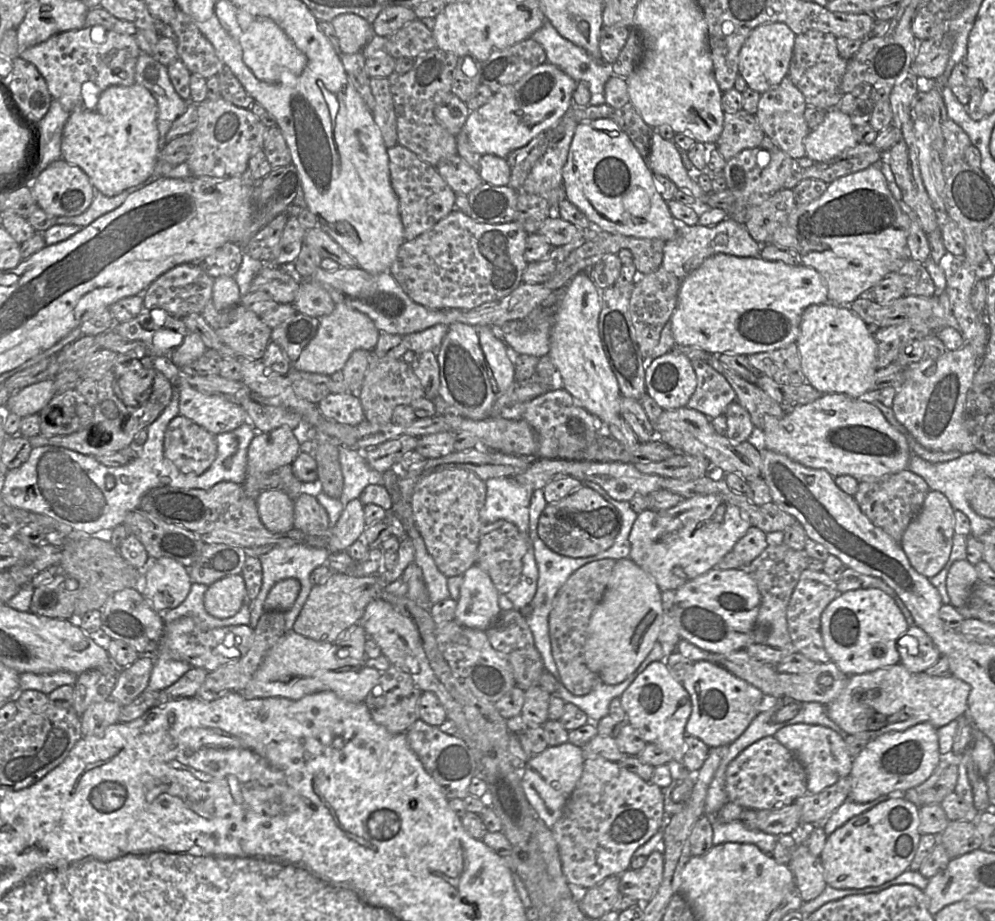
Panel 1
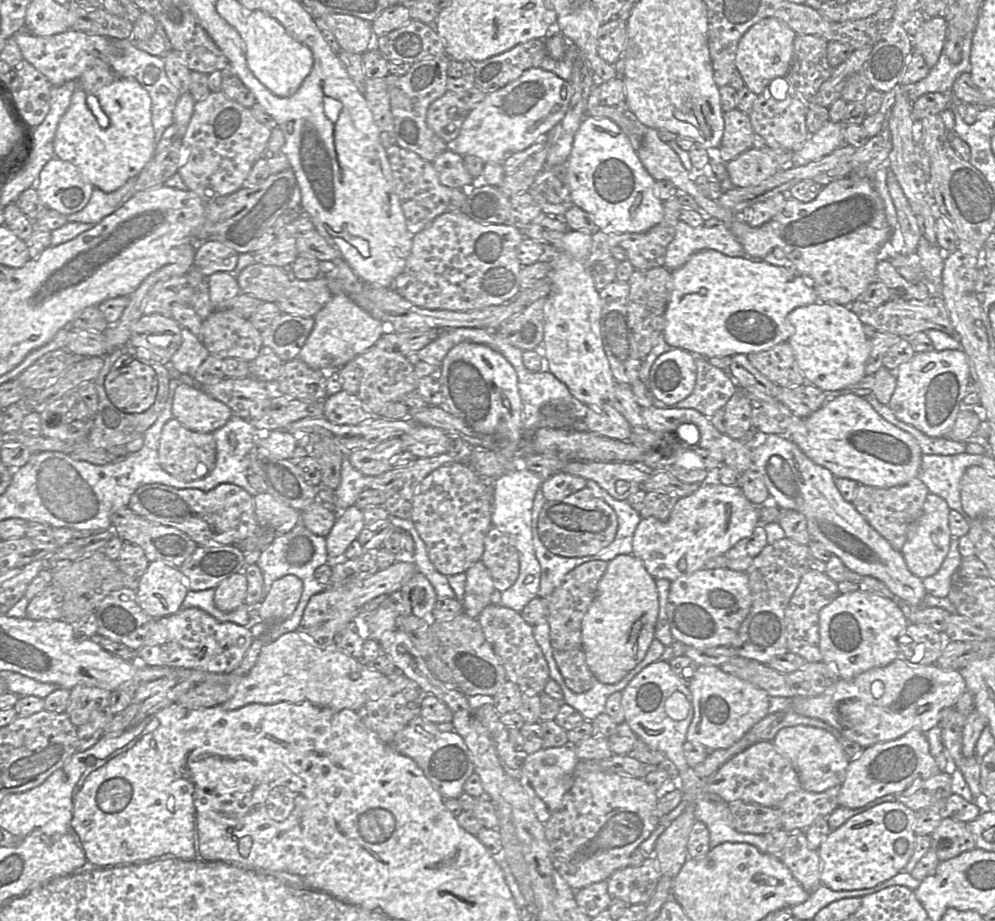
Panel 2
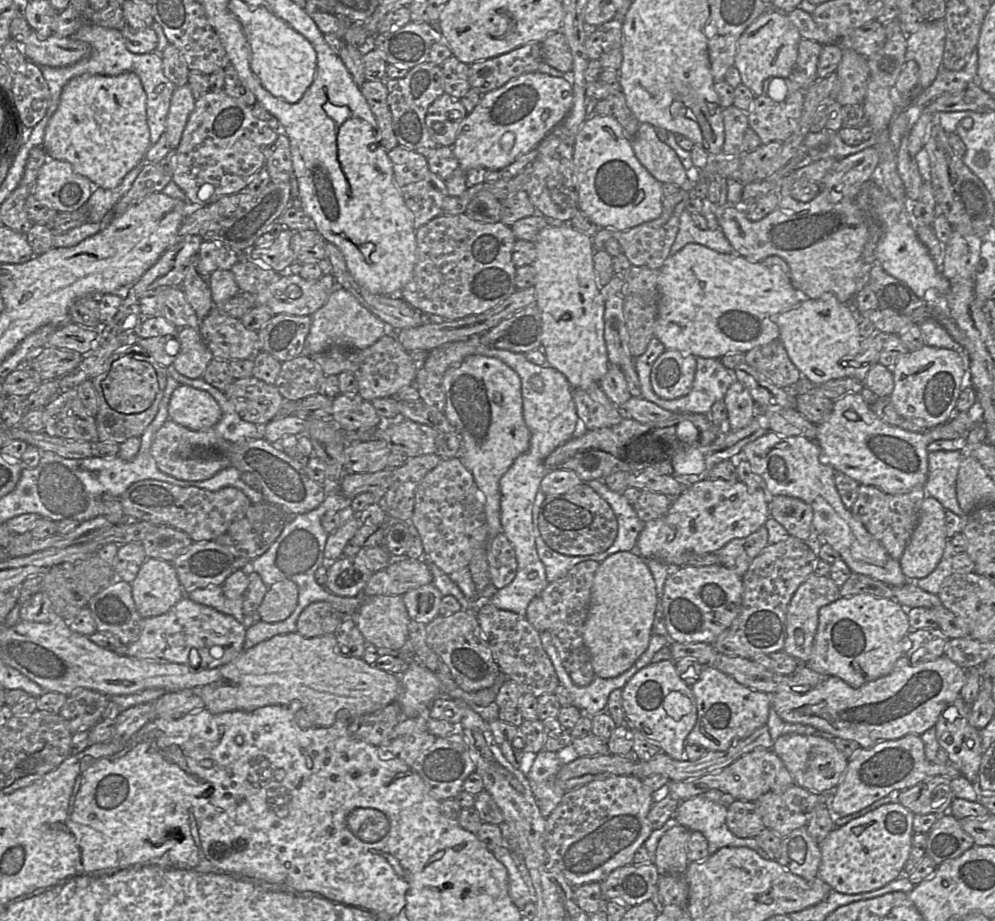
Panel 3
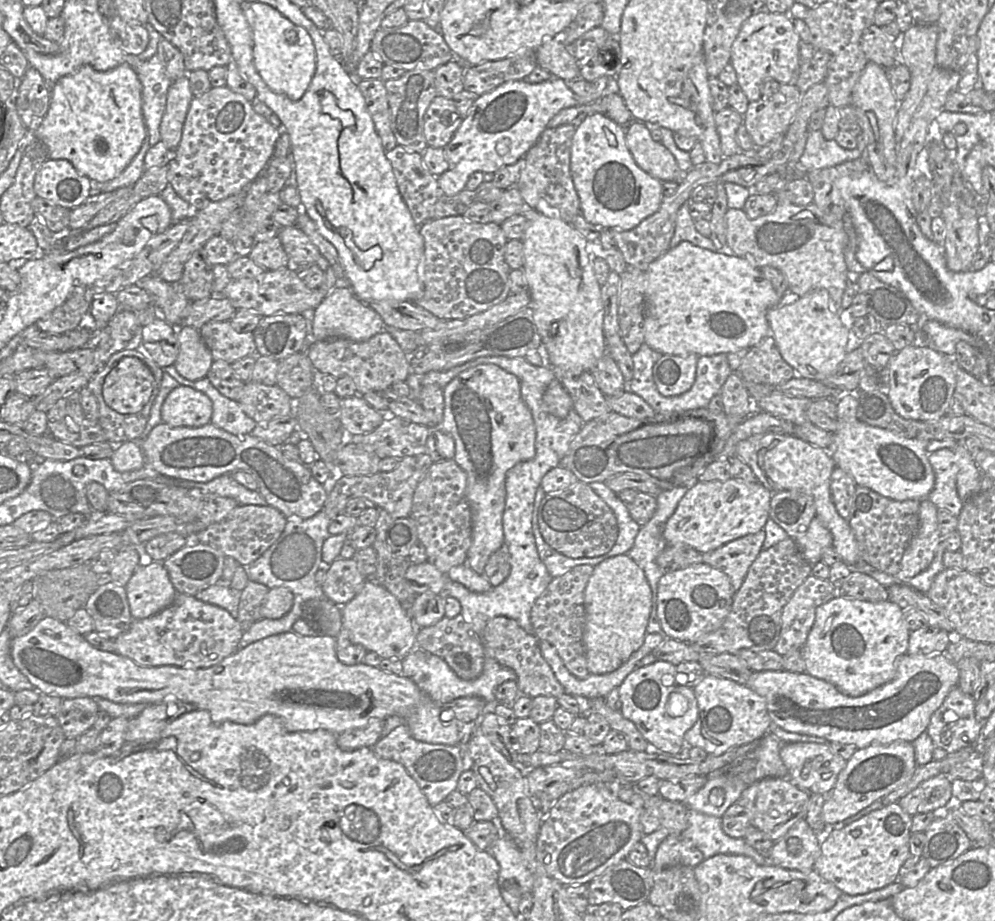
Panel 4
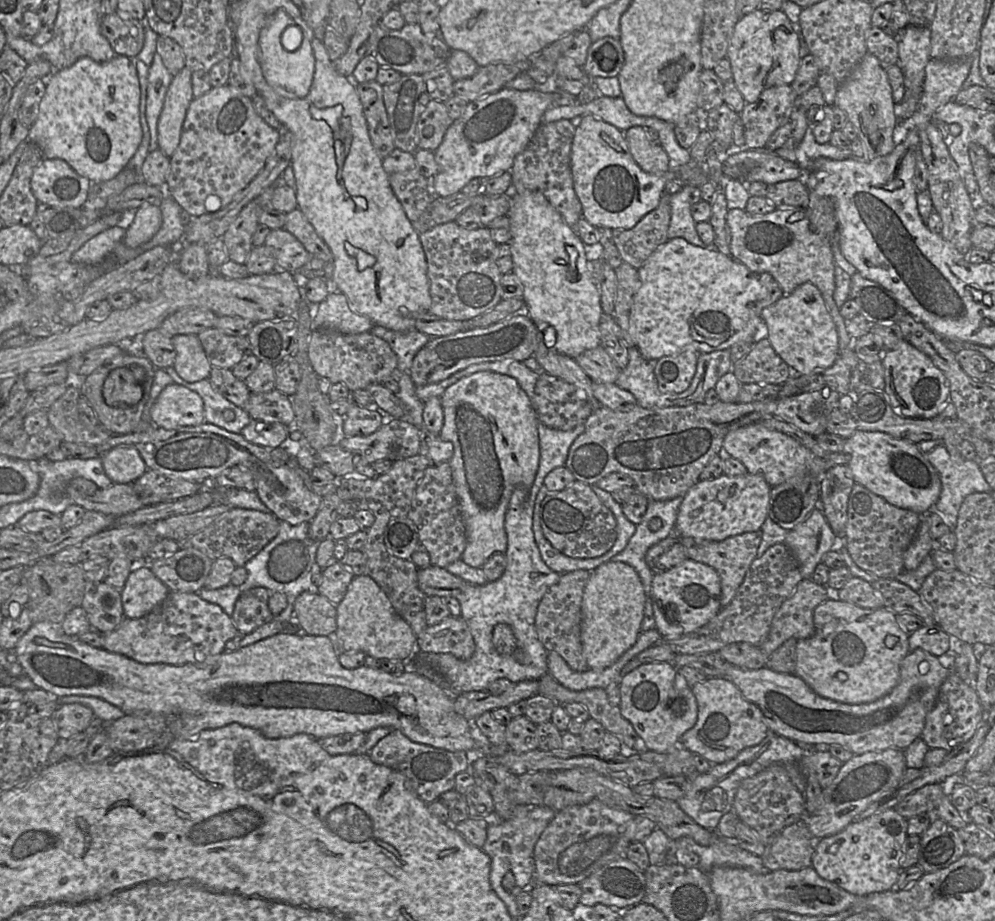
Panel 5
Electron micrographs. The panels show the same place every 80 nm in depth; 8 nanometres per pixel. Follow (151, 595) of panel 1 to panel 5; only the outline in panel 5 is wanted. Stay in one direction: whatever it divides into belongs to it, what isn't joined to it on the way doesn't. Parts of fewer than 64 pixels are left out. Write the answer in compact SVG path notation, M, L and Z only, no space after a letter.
M138 564L131 571L122 590L126 618L140 618L159 606L170 589L153 573L149 565Z

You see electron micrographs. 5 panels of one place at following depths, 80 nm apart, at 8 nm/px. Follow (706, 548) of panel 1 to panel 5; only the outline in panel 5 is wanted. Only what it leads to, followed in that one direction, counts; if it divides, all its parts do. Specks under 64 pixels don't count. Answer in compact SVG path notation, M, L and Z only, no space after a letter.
M760 475L722 476L698 480L685 494L678 510L675 533L695 540L722 541L761 529L768 517L772 487Z

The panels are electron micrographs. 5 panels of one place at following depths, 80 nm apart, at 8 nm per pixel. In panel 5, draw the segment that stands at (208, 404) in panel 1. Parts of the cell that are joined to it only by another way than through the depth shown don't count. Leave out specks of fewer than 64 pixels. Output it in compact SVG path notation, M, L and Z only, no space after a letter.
M174 382L158 395L150 416L154 426L165 429L202 425L205 421L203 400L195 391Z

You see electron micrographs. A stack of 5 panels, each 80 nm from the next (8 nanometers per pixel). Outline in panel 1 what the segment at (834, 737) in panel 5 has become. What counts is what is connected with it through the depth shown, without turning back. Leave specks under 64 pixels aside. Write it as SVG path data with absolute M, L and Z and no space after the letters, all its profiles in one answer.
M900 662L872 672L855 674L840 695L826 705L828 717L848 735L868 732L876 738L889 732L904 731L916 724L928 722L935 728L942 727L964 715L968 709L968 697L971 686L953 676L930 676L925 672L912 673Z

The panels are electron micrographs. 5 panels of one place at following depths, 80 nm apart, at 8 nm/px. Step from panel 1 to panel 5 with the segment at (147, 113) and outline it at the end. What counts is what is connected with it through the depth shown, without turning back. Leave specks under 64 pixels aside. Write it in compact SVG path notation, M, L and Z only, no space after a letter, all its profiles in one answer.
M116 54L106 62L96 62L82 57L46 79L46 91L38 117L29 127L28 142L37 144L44 157L66 161L92 182L113 179L142 140L139 103L139 78L133 58Z

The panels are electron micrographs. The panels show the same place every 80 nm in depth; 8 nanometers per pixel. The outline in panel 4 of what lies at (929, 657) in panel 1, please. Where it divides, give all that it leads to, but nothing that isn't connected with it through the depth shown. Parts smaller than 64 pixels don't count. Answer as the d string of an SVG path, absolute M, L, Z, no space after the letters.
M933 626L922 627L910 632L906 654L946 654L949 643L947 631Z

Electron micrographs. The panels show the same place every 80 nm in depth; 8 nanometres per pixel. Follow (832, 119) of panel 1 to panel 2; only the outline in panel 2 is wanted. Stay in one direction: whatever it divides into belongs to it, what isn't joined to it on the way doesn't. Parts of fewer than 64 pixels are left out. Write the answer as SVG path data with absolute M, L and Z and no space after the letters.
M828 120L817 132L812 134L792 155L793 166L802 166L829 155L845 143L842 122Z

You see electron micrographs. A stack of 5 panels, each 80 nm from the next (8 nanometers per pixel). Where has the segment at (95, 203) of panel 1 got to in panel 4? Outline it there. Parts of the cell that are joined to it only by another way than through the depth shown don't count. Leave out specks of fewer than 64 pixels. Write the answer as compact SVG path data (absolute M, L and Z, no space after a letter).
M147 129L147 135L140 150L127 167L120 173L120 175L110 181L104 183L94 182L94 187L91 189L91 195L113 191L121 187L134 186L145 170L145 156L150 147L151 145Z

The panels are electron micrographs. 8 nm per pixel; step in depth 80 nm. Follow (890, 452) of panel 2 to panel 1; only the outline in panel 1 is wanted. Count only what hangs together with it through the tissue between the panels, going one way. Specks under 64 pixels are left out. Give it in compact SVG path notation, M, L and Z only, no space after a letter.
M827 393L811 403L786 411L774 428L762 430L760 444L764 449L786 455L809 468L824 469L833 477L849 475L858 481L875 480L907 469L910 449L906 438L872 403L845 394Z

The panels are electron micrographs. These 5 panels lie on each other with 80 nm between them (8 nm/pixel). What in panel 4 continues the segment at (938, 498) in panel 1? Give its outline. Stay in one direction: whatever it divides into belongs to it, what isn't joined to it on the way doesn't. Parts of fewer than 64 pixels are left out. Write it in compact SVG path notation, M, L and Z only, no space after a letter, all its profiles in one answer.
M928 498L921 500L918 530L903 554L899 571L901 578L912 578L932 563L943 539L938 526L938 510Z

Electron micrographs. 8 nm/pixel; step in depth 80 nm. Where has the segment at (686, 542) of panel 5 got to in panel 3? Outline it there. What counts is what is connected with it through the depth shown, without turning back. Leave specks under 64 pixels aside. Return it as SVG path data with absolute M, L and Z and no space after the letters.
M762 526L745 538L734 539L721 548L716 554L720 565L743 577L752 561L768 544L767 529Z

